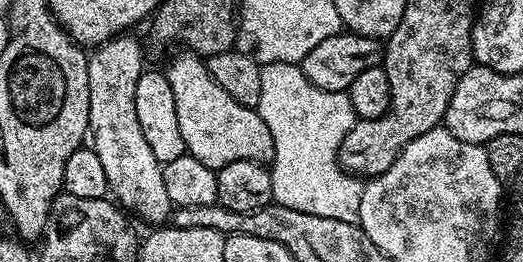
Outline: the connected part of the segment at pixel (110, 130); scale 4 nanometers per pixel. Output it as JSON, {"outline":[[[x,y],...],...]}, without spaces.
{"outline":[[[131,33],[119,34],[96,46],[88,56],[89,125],[91,147],[97,151],[104,168],[108,192],[129,213],[163,225],[170,220],[173,206],[166,190],[162,164],[153,155],[139,125],[135,109],[135,91],[144,73],[143,51]]]}

